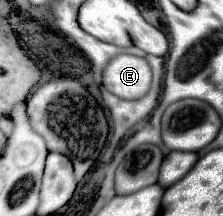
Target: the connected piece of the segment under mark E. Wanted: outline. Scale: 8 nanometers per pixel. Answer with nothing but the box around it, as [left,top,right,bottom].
[103,54,151,100]

